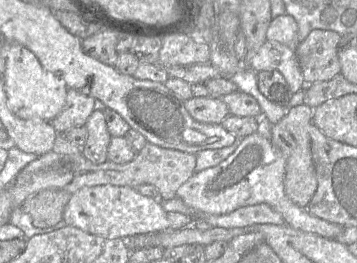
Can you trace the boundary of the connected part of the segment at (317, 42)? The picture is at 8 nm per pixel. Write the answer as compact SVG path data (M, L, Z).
M314 29L295 46L306 84L328 81L340 73L337 56L340 38L335 31Z

